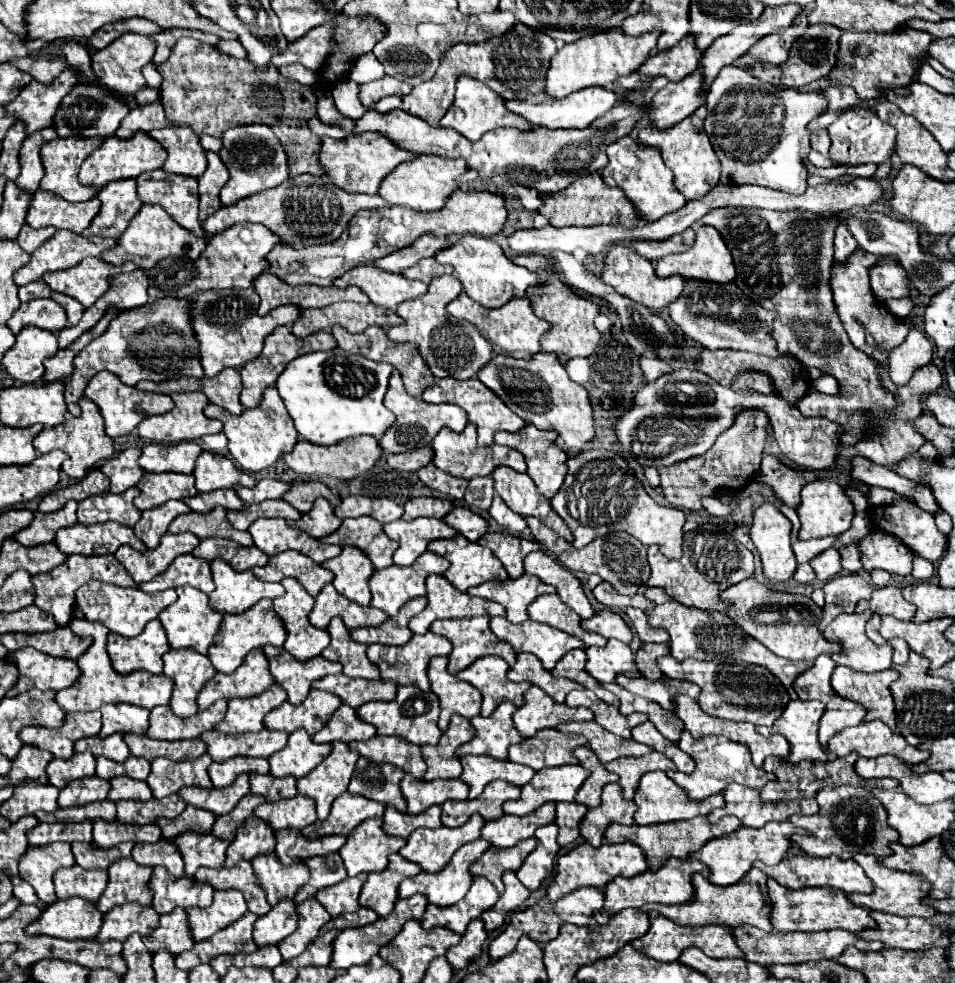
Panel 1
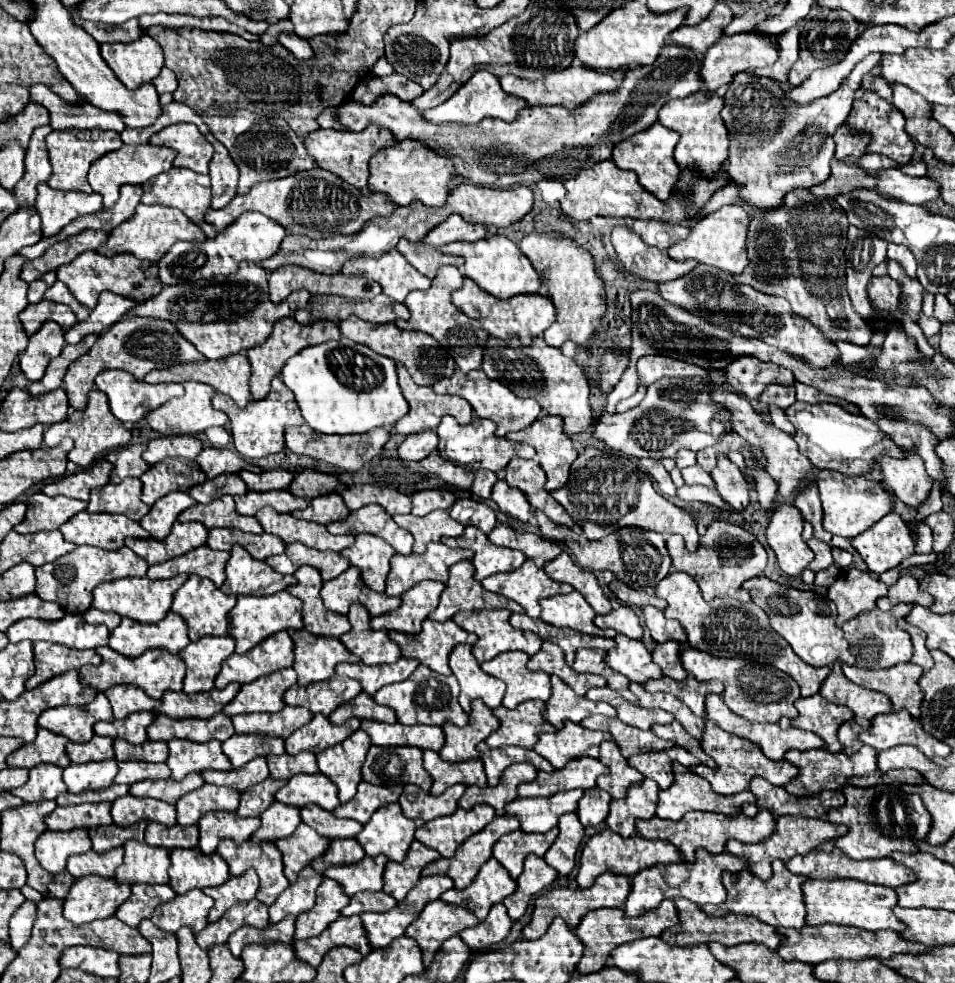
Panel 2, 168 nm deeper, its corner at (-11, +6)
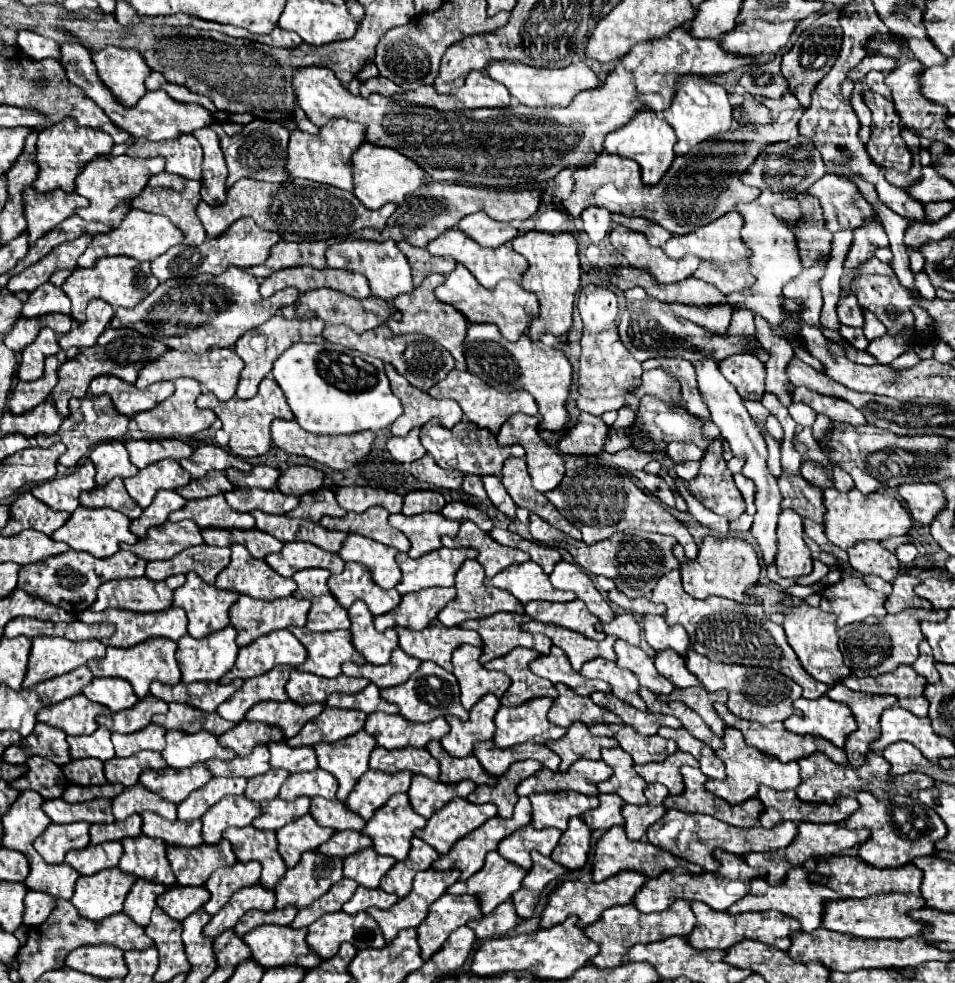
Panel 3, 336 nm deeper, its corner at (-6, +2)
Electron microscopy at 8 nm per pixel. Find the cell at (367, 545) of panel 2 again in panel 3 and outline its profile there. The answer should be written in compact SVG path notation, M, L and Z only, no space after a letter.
M348 534L346 542L342 544L338 556L344 562L358 562L364 564L370 574L372 580L382 586L382 588L394 588L400 582L400 568L394 560L394 556L398 554L396 548L384 546L372 538L360 536L360 534Z

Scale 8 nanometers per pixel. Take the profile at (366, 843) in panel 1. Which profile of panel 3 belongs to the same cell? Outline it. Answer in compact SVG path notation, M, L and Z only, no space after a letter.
M398 794L376 810L376 814L366 822L362 834L372 840L372 848L378 854L404 860L414 830L422 826L426 826L426 820L410 808L406 794Z

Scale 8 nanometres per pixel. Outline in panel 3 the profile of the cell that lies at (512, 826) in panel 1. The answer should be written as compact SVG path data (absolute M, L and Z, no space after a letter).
M558 792L558 794L532 794L532 822L536 830L558 828L566 830L568 818L582 816L586 810L598 806L596 796L586 796L578 792Z

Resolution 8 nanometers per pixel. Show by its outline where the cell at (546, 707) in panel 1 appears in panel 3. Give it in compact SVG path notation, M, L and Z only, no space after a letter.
M556 684L558 690L558 698L554 700L550 712L548 712L548 720L554 726L560 728L568 728L572 722L584 722L584 724L622 724L622 720L608 712L606 708L596 706L590 696L578 696L574 694L574 690L570 690L564 684Z

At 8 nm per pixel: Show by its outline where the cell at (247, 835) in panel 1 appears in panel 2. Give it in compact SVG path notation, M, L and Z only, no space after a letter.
M273 802L263 814L261 814L261 826L251 836L253 842L265 842L265 840L279 840L289 836L297 826L301 824L299 808L287 806L283 802Z

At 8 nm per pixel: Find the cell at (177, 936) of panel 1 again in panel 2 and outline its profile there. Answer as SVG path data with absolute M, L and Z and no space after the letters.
M189 890L187 894L177 894L171 902L159 904L151 920L165 932L177 932L189 926L199 934L203 926L207 926L207 912L211 906L213 898L205 896L201 890Z

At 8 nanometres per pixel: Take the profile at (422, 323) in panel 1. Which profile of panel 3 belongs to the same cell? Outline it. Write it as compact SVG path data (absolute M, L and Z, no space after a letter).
M430 274L418 288L414 288L410 294L402 294L398 298L394 298L394 306L396 310L402 312L402 320L398 322L398 328L392 328L396 334L424 334L436 342L440 342L452 356L456 362L460 362L462 366L466 364L466 358L464 358L464 338L466 338L466 332L468 332L468 322L464 318L462 312L454 310L452 306L446 306L442 304L434 290L436 286L440 286L446 278L442 274Z

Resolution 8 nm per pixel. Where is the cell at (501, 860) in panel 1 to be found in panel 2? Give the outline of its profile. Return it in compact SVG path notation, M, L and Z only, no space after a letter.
M553 828L545 834L527 834L523 830L515 830L511 834L505 834L503 838L499 838L499 842L493 848L493 856L509 870L509 874L513 878L519 878L519 874L523 872L523 862L527 854L537 854L543 856L549 846L553 844L553 840L557 838L559 830Z

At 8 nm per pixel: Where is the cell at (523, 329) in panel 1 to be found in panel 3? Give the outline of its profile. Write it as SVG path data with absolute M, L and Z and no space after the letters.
M458 264L456 270L448 274L446 282L438 286L436 294L438 294L438 300L460 310L468 318L468 322L496 324L500 328L500 334L510 342L516 342L522 334L526 334L532 318L538 314L538 298L532 292L526 292L520 284L506 280L506 282L500 282L494 290L486 290L476 282L476 278L462 264Z

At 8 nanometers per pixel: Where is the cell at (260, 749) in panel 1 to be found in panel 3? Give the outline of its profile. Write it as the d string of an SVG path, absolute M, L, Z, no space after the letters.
M260 702L258 706L246 712L246 722L264 722L268 726L278 726L284 738L296 736L306 722L316 718L322 712L324 704L298 706L294 702Z

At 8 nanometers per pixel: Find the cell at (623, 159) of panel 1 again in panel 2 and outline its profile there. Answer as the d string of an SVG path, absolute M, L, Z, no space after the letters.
M655 122L647 130L635 134L631 140L619 142L613 150L613 162L623 170L635 172L639 178L639 184L645 190L649 190L655 198L665 202L671 198L671 190L679 176L679 166L673 160L673 150L677 142L679 142L679 134L675 134L675 130L667 130L661 122Z

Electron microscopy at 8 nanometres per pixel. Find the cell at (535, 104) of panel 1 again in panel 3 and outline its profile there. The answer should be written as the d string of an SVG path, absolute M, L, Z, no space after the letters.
M490 62L486 72L488 72L488 76L492 80L504 84L508 88L508 92L520 104L530 106L530 108L568 106L578 92L596 88L600 84L600 80L594 74L594 70L588 64L584 64L584 62L572 64L572 66L562 68L562 70L538 70L538 68L532 68L532 66L522 66L520 62Z

